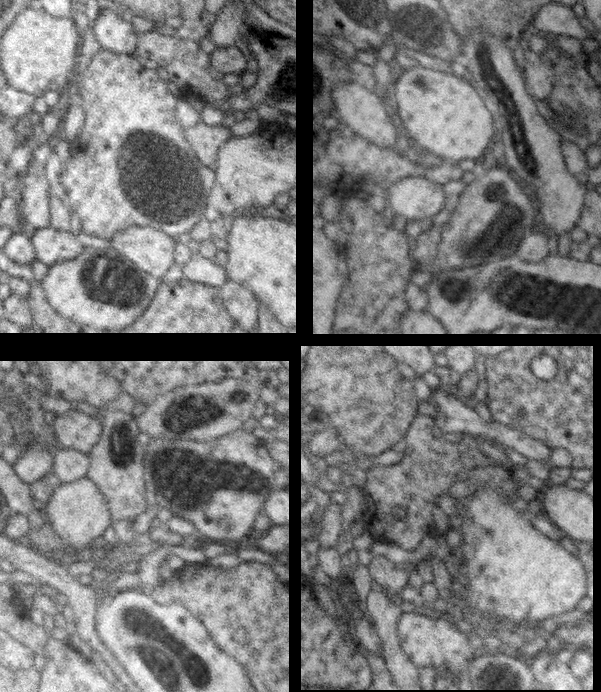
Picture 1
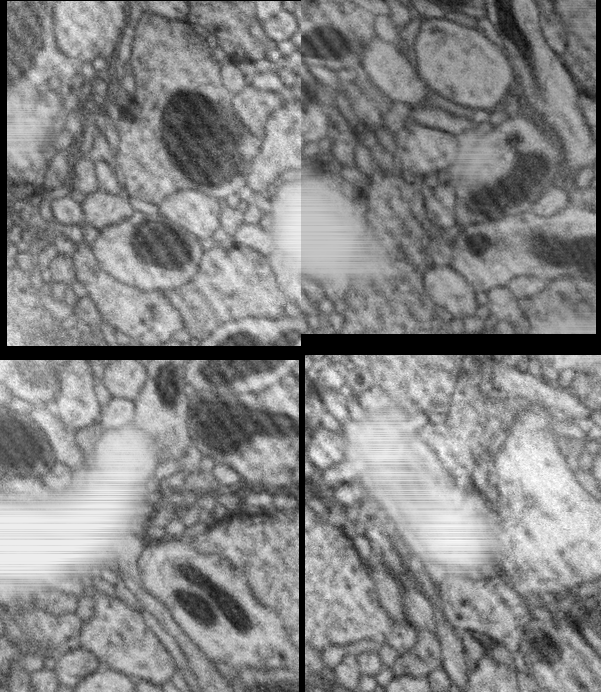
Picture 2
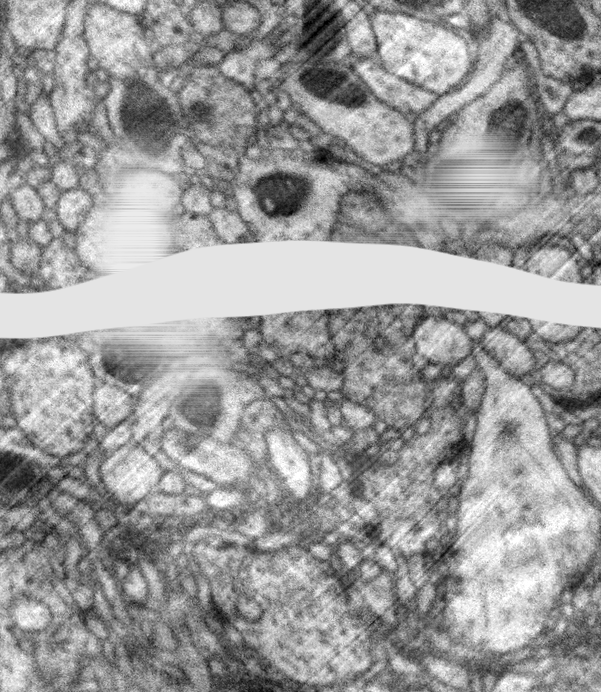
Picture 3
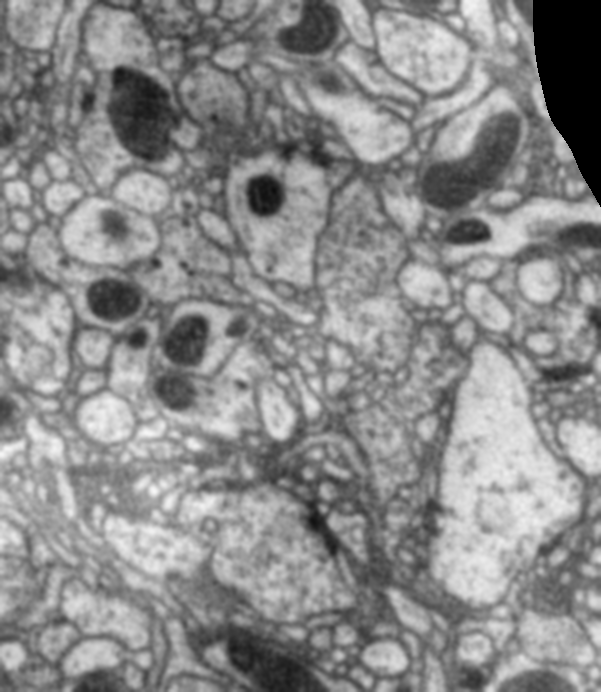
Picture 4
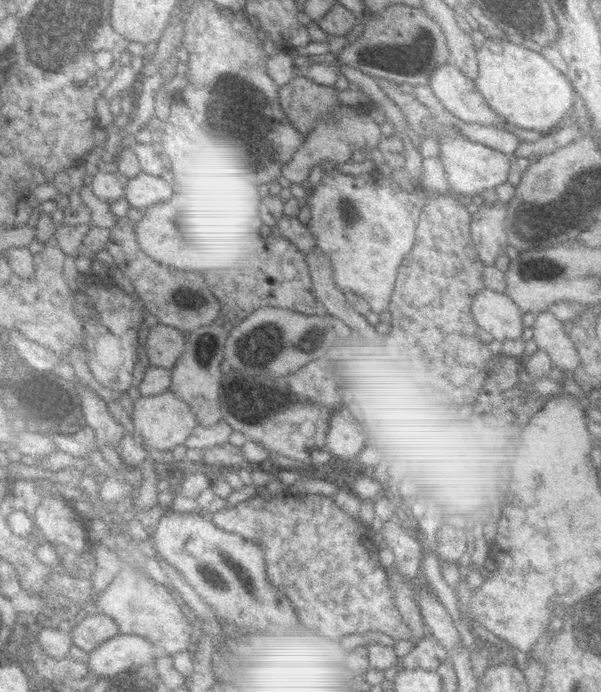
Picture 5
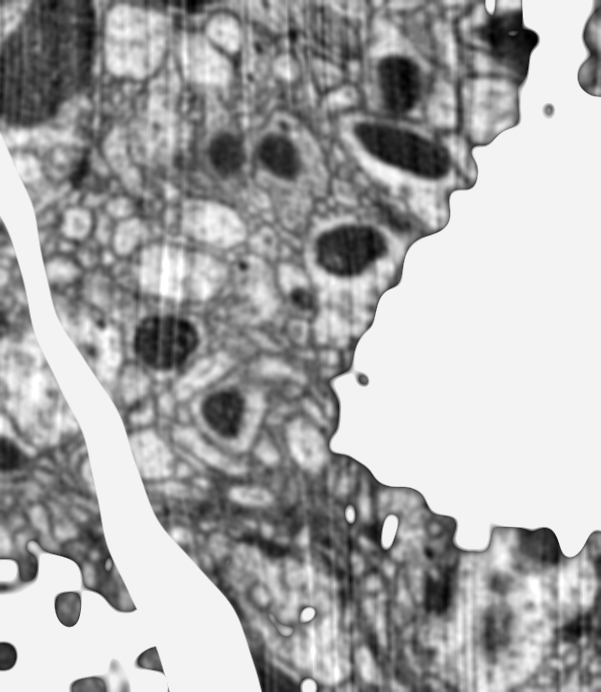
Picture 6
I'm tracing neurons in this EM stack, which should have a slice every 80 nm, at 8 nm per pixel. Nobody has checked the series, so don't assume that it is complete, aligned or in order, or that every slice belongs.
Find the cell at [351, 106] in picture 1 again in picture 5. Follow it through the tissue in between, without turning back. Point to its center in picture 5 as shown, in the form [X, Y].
[459, 97]

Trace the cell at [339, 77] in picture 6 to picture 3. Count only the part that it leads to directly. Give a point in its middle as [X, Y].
[241, 19]

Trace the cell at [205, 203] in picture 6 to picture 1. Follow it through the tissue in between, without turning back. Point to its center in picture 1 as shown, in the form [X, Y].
[151, 249]

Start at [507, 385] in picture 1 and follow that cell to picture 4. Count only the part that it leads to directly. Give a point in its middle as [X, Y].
[576, 327]

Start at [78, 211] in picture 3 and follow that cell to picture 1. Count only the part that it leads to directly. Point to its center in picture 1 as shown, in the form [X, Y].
[52, 247]

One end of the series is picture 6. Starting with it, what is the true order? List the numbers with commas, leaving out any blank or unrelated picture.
6, 3, 4, 5, 2, 1

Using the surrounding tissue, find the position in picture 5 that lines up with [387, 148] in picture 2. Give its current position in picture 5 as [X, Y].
[439, 163]

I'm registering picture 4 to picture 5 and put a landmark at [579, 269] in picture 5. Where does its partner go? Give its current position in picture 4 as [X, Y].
[494, 227]

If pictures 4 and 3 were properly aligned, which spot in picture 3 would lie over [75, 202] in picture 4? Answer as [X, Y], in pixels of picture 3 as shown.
[84, 211]

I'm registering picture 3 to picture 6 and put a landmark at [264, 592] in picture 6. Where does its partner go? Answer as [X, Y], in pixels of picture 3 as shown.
[255, 603]

